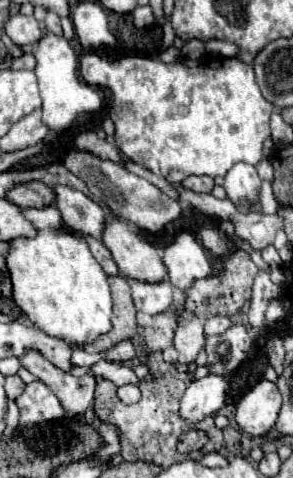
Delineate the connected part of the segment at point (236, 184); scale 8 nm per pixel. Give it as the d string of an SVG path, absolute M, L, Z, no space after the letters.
M234 164L224 176L224 190L228 198L242 210L250 212L258 206L258 192L260 192L260 176L252 164Z

